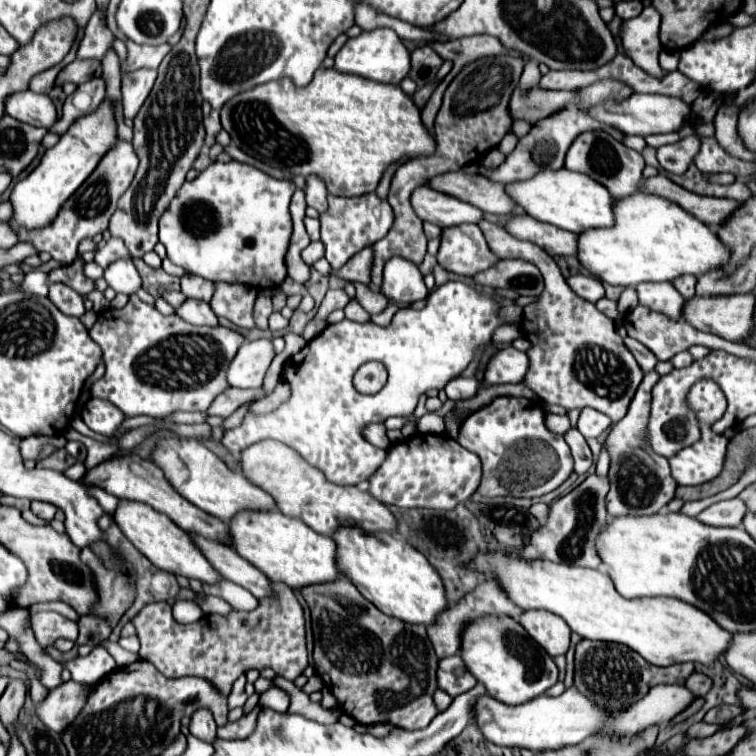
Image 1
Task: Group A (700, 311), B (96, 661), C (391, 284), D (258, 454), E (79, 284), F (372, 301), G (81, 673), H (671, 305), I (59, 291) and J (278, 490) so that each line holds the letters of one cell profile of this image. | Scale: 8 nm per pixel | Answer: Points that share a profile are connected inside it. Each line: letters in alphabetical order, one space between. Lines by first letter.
A
B G
C
D J
E
F
H
I

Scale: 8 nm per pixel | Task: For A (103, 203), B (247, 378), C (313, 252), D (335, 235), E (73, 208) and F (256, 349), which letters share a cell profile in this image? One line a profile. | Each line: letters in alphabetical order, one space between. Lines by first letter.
A E
B F
C
D

